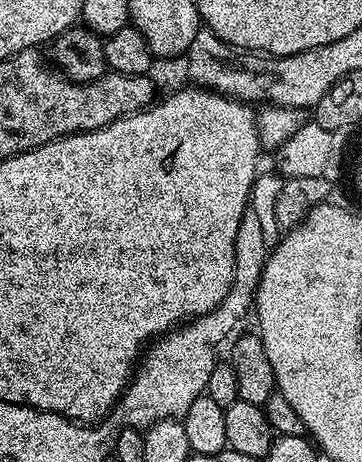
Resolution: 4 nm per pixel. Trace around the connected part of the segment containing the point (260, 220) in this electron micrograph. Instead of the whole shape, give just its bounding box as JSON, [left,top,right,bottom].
[110,169,285,429]

